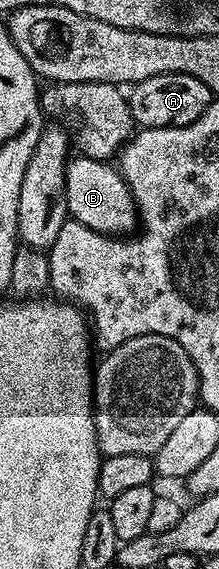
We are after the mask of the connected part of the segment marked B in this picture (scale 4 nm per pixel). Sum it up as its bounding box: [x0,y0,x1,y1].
[65,156,139,236]

